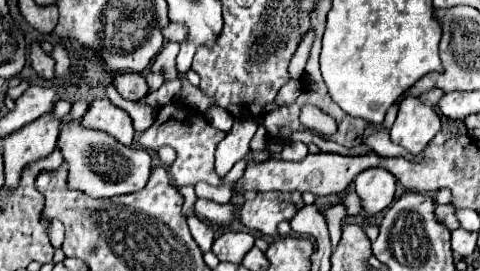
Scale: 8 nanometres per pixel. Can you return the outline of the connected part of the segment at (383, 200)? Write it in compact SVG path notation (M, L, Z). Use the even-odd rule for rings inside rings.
M366 169L354 179L354 189L360 197L362 211L366 215L376 215L392 203L396 177L386 169Z

